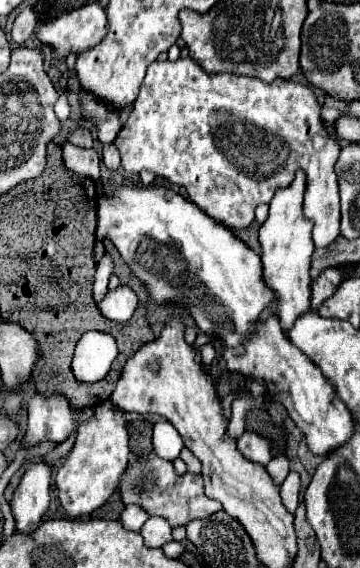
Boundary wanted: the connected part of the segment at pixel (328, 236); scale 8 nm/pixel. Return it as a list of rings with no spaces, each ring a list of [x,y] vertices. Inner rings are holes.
[[[177,59],[177,61],[153,61],[153,65],[147,67],[147,75],[143,79],[141,85],[141,93],[133,105],[133,111],[129,115],[129,119],[125,121],[125,125],[121,127],[117,139],[115,139],[115,147],[119,149],[121,155],[121,167],[127,173],[141,173],[143,169],[153,171],[157,175],[163,175],[167,181],[175,183],[175,185],[183,185],[187,189],[189,199],[203,209],[209,217],[213,217],[215,221],[227,225],[227,227],[247,227],[253,221],[253,213],[255,207],[259,203],[269,203],[275,195],[277,187],[285,187],[293,181],[297,167],[301,167],[307,173],[307,193],[305,193],[305,215],[313,221],[313,241],[315,247],[327,247],[331,245],[337,237],[339,237],[339,187],[337,187],[337,175],[333,171],[333,165],[339,157],[339,143],[325,131],[321,117],[319,117],[319,103],[313,95],[313,91],[305,85],[293,83],[293,81],[283,81],[277,79],[273,83],[261,83],[255,77],[243,77],[243,75],[229,75],[229,73],[205,73],[201,69],[201,65],[197,65],[193,59]]]

